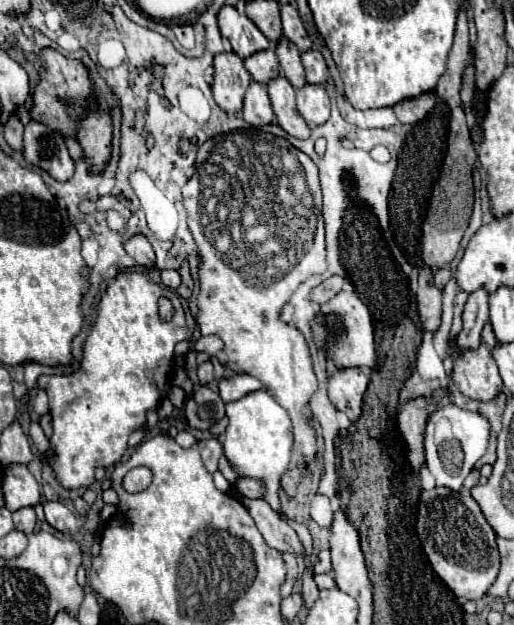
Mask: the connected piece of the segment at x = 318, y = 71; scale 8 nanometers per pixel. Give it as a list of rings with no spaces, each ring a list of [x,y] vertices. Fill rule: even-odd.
[[[310,49],[302,53],[302,65],[306,71],[306,81],[312,85],[326,85],[330,81],[330,71],[320,51]]]

